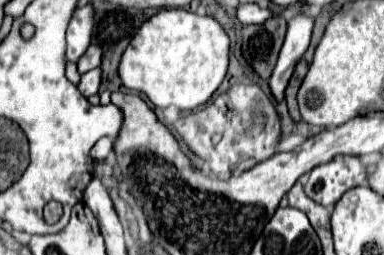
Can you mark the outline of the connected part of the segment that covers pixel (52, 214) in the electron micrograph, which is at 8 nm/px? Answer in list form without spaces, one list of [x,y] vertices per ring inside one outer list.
[[[49,202],[47,206],[45,206],[45,222],[57,222],[59,218],[61,218],[61,214],[63,214],[63,208],[61,208],[61,204],[57,204],[57,202]]]

